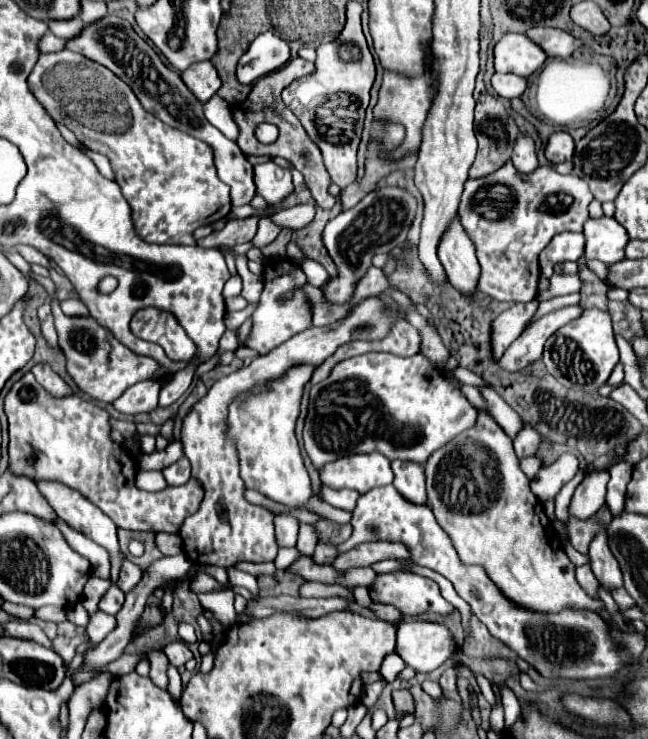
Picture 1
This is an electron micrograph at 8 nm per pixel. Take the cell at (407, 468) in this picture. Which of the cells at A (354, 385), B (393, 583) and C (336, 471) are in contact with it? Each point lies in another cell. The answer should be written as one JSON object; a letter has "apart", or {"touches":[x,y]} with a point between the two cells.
{"A":{"touches":[407,461]},"B":"apart","C":{"touches":[392,471]}}

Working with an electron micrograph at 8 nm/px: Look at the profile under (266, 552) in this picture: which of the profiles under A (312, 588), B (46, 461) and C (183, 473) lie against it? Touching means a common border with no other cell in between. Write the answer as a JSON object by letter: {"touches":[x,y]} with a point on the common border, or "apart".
{"A":"apart","B":{"touches":[200,502]},"C":{"touches":[190,464]}}

